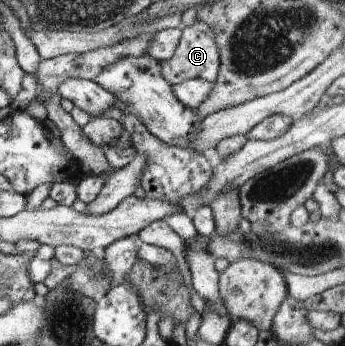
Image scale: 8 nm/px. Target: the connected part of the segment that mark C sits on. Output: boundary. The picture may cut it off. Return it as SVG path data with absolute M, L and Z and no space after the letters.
M202 20L194 21L192 26L183 26L182 37L176 50L168 60L160 62L159 65L162 78L170 85L198 78L215 83L220 70L220 48L218 48L214 30Z

